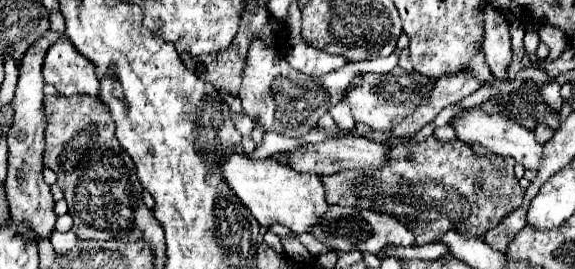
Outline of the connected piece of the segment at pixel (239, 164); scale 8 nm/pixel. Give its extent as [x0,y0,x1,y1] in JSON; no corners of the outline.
[222,154,328,234]

